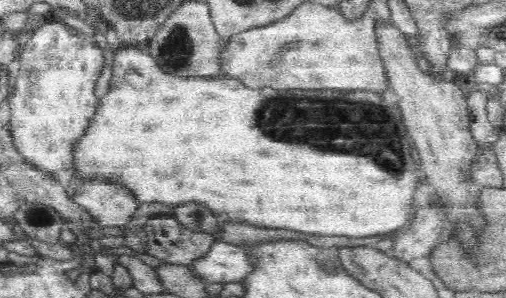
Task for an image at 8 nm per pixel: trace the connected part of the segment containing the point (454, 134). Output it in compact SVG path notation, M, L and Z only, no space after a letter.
M394 23L388 24L385 27L380 27L378 29L378 40L379 40L379 53L383 58L383 65L386 67L388 72L388 85L389 89L394 92L394 95L397 97L398 108L401 111L403 122L408 129L430 129L430 131L408 131L409 139L414 141L416 145L415 148L418 150L420 161L422 161L422 169L424 173L426 173L426 181L430 181L435 189L435 195L439 199L439 203L441 204L440 208L445 212L446 219L449 220L449 228L452 230L452 234L455 235L455 238L461 243L461 251L465 252L465 255L472 255L474 259L474 249L478 247L480 243L482 243L482 231L488 225L488 220L486 214L483 213L483 210L478 206L480 199L480 191L481 186L478 185L474 180L471 179L470 169L473 164L473 160L476 158L479 145L474 140L474 136L472 136L472 132L470 131L470 116L468 115L468 106L467 106L467 97L464 96L462 89L460 86L454 85L454 83L450 83L450 77L448 77L448 83L446 83L445 79L436 80L434 77L429 75L429 72L424 68L422 63L416 63L412 58L412 54L414 53L413 46L414 43L404 35L398 28L395 27Z

